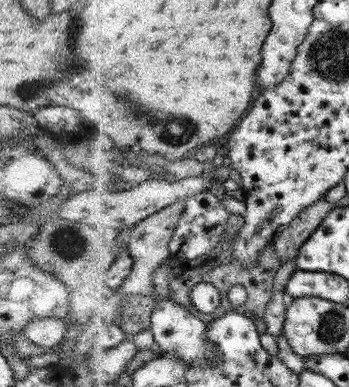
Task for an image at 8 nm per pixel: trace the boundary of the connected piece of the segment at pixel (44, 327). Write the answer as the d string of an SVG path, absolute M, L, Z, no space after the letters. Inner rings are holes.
M35 318L22 329L25 335L44 351L56 350L68 332L66 318Z

